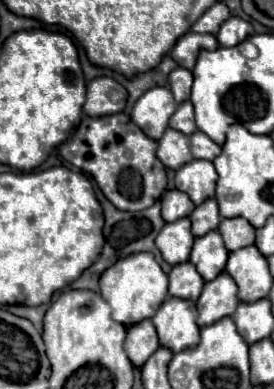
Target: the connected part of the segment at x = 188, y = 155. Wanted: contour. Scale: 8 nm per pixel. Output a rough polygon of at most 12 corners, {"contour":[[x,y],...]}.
{"contour":[[172,128],[158,140],[160,162],[178,170],[192,160],[190,138]]}

